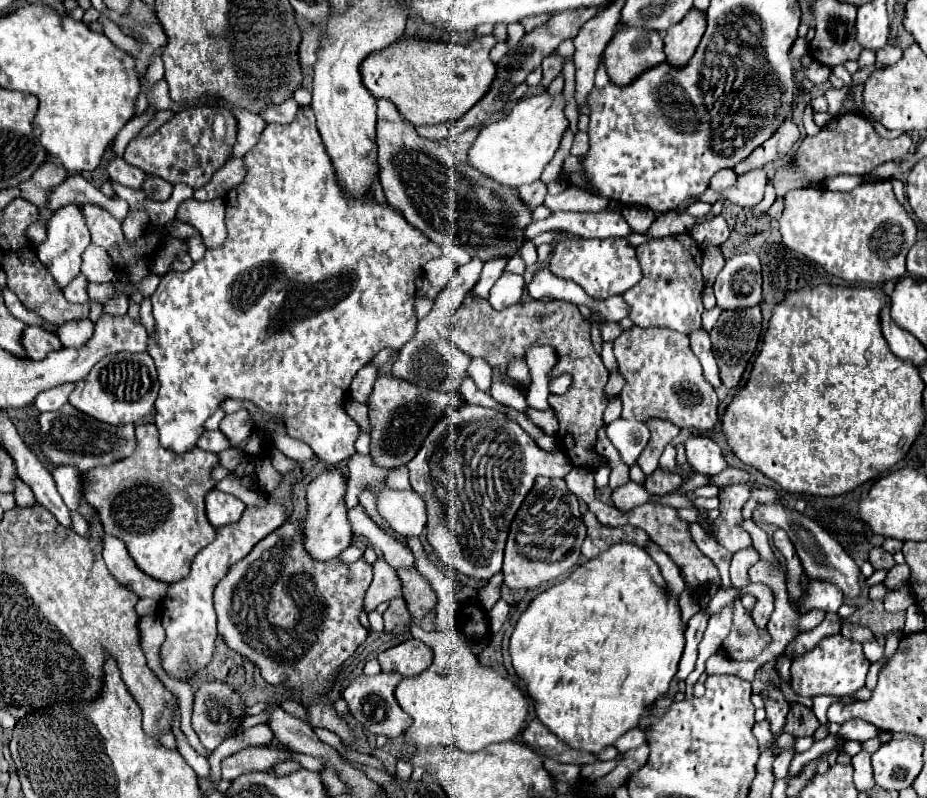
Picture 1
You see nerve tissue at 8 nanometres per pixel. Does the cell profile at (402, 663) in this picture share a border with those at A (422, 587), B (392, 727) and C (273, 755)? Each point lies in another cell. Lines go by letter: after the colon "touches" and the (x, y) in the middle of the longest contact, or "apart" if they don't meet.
A: apart
B: touches (393, 671)
C: apart

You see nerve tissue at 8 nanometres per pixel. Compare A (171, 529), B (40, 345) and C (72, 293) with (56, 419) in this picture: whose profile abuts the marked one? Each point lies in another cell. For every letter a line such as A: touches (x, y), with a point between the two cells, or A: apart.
A: touches (119, 460)
B: apart
C: apart

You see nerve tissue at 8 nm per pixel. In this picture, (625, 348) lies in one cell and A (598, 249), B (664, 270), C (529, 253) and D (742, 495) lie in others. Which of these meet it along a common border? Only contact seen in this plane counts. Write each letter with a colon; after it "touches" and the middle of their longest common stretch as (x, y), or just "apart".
A: apart
B: touches (661, 327)
C: apart
D: apart

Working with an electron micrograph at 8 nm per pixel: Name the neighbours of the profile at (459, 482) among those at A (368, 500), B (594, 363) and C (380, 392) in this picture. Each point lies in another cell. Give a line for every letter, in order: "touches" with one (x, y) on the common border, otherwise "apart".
A: apart
B: touches (566, 456)
C: touches (433, 428)

